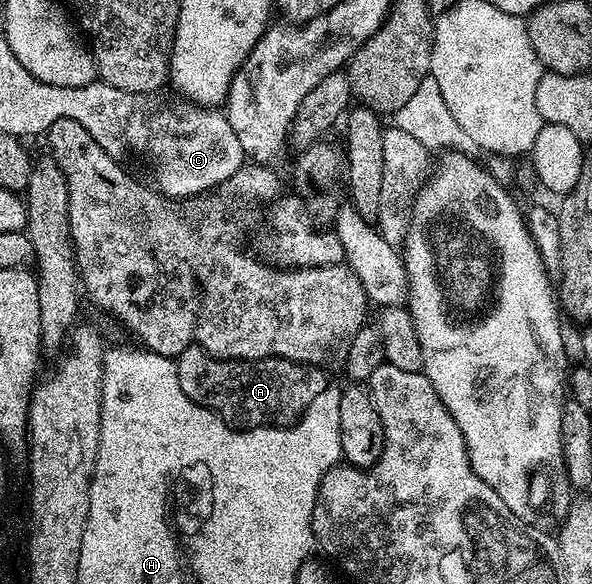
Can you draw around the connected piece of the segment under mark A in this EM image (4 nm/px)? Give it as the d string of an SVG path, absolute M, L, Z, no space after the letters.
M187 347L175 365L181 389L197 405L214 411L228 425L290 425L314 407L317 393L329 389L328 372L288 359L216 359L201 347Z

